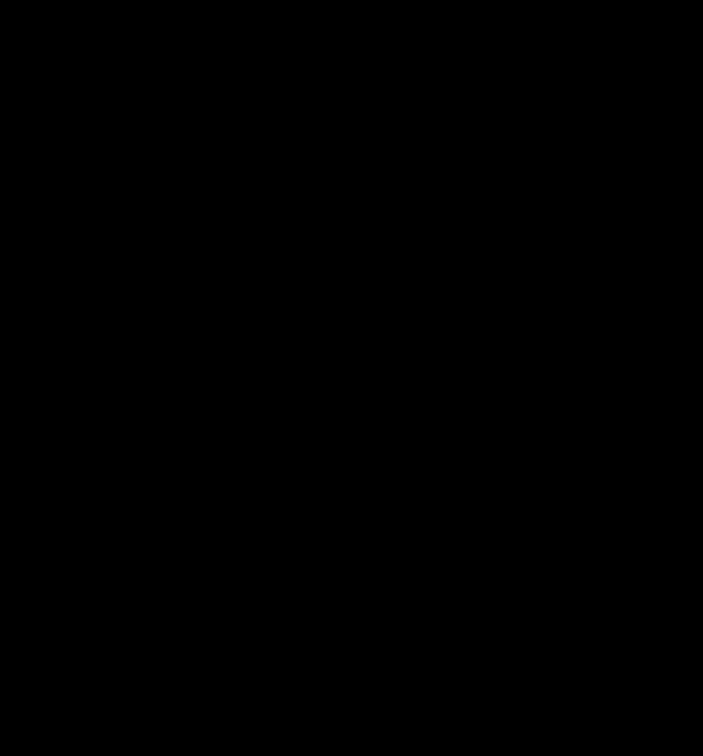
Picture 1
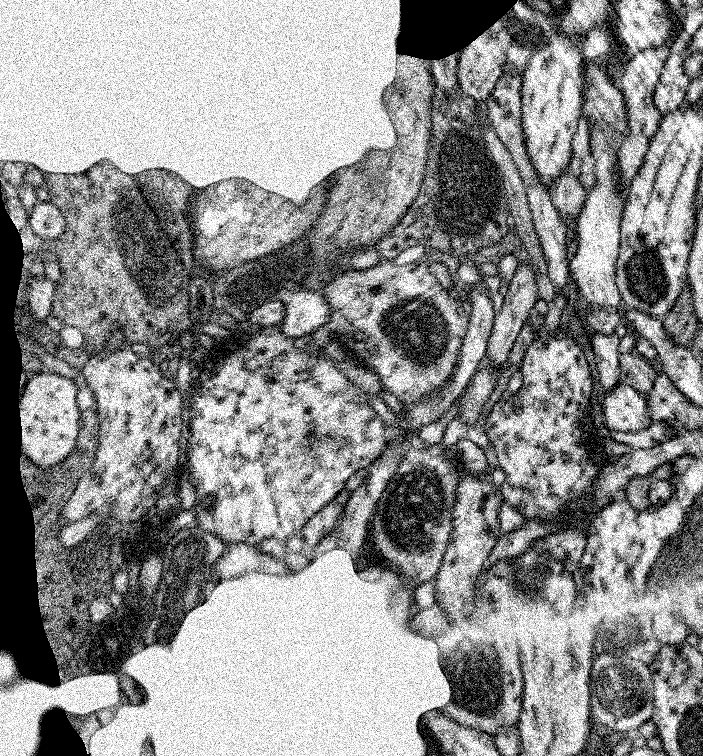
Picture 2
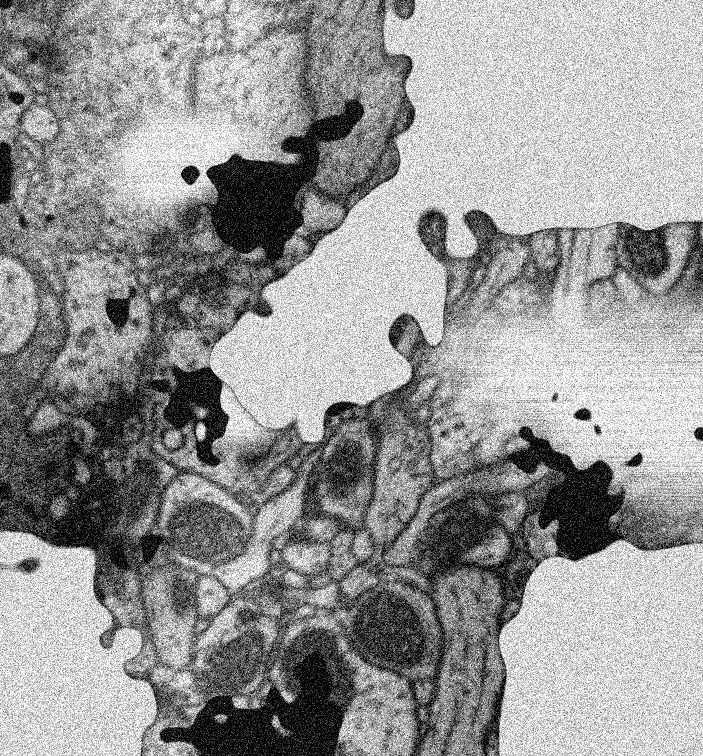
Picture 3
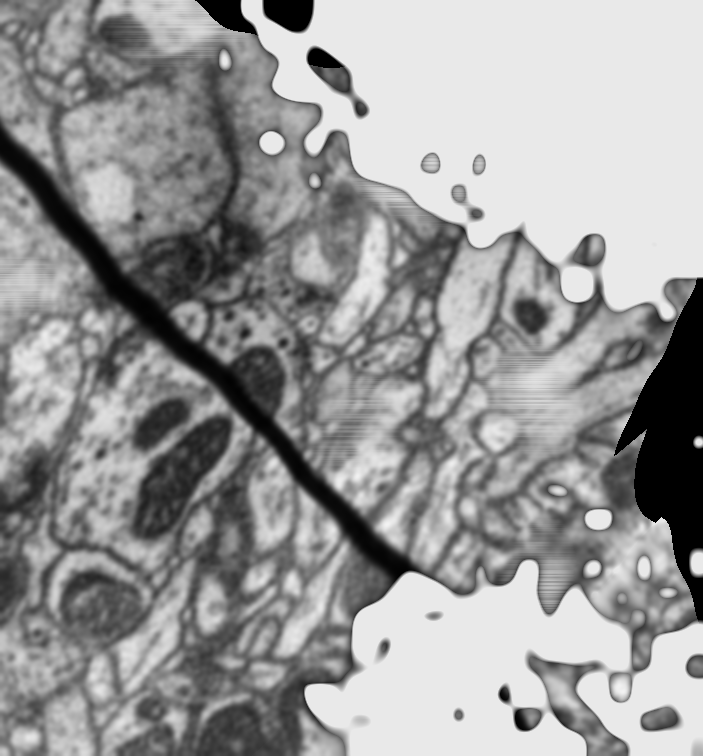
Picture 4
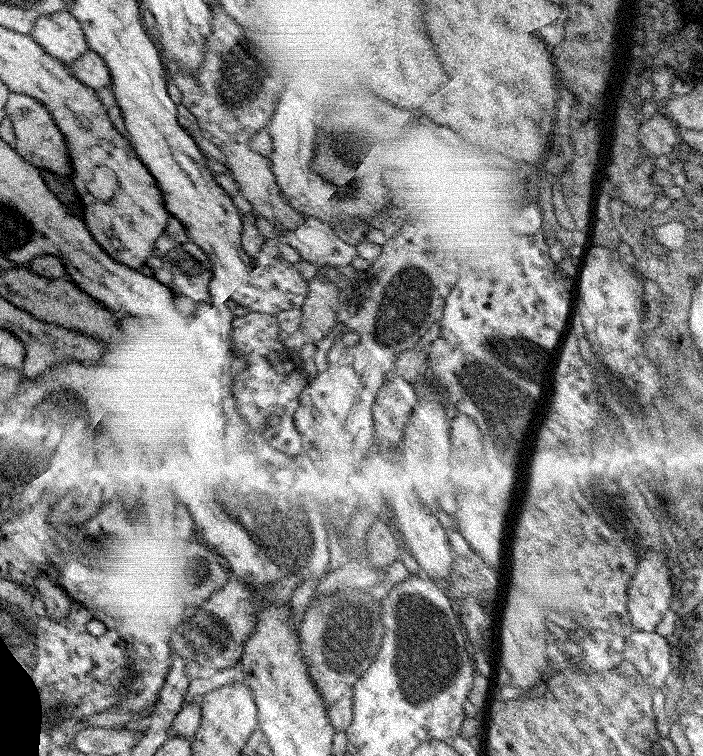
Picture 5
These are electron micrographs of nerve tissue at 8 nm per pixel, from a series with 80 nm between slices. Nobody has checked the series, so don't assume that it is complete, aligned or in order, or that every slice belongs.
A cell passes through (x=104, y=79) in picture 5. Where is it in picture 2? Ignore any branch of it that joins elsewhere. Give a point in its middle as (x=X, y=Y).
(x=669, y=93)

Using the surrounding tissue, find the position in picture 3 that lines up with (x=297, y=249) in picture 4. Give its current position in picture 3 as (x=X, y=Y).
(x=389, y=169)

